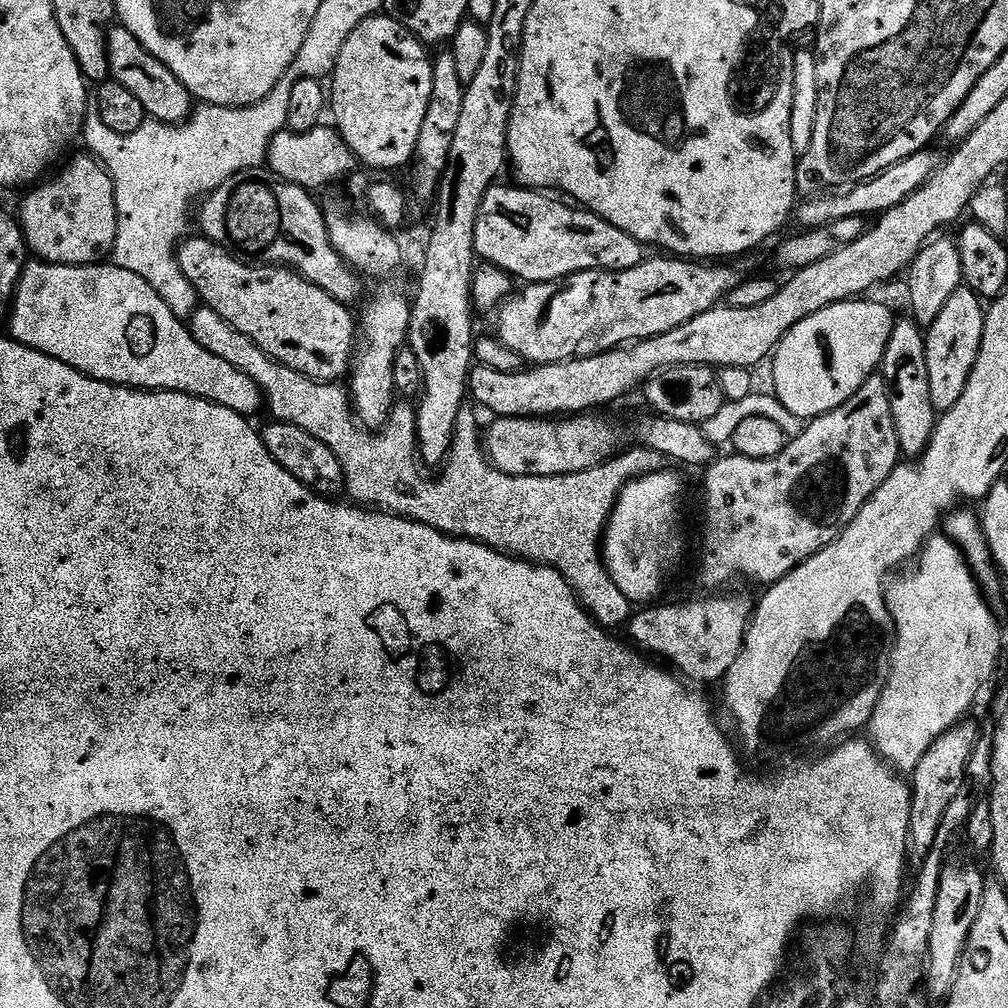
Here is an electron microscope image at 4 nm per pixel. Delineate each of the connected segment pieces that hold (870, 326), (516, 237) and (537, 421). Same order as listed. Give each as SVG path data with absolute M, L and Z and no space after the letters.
M872 298L831 304L798 322L782 338L771 357L774 395L806 422L842 406L869 378L877 375L890 338L894 315Z
M523 186L500 187L492 187L480 207L474 230L476 254L481 261L487 262L493 268L500 268L517 281L524 280L523 282L528 284L550 284L579 272L634 270L634 266L642 266L653 259L654 252L649 245L626 234L626 230L618 230L618 226L606 222L594 212L589 212L580 206L573 206L563 199L551 200L548 197L551 195L541 194L539 191L529 190Z
M568 414L563 418L529 418L526 416L502 416L493 419L492 425L487 425L486 431L482 436L482 447L488 454L488 459L493 468L502 470L506 474L511 476L561 476L562 474L570 472L581 472L587 468L593 468L598 464L603 464L604 461L612 459L621 451L622 445L620 445L620 432L616 429L616 424L612 420L607 420L606 417L600 416L604 414Z

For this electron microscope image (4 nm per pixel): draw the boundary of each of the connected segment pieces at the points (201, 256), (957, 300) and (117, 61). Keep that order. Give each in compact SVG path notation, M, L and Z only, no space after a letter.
M203 235L185 239L176 249L176 261L184 277L194 286L196 293L207 307L214 309L234 330L246 334L270 359L284 364L298 374L312 380L340 382L349 375L358 343L358 320L349 305L338 302L305 276L283 266L257 266L252 262L236 259L231 252L220 248Z
M962 286L950 302L942 306L942 314L938 314L926 330L926 374L930 376L930 402L937 413L949 412L954 402L962 398L966 382L970 382L970 374L974 370L974 362L978 362L978 350L982 346L985 315L986 308L981 297L971 288Z
M113 26L108 30L108 70L115 83L126 86L126 90L130 90L130 94L142 102L145 113L155 123L175 126L184 123L192 115L194 98L186 86L182 86L172 71L158 62L158 58L154 58L154 54L150 54L146 46L142 46L142 42L130 34L128 28Z

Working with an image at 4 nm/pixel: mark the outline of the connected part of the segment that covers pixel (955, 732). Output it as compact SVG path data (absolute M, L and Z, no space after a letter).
M964 718L952 728L942 733L937 740L922 754L922 762L910 774L912 805L910 806L910 856L913 861L925 860L934 846L934 838L938 838L938 826L942 826L942 814L946 814L950 802L962 790L968 779L968 763L972 748L976 744L978 727L972 718Z

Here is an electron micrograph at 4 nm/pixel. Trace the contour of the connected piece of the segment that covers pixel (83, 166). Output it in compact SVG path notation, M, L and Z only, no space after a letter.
M83 155L74 157L68 165L65 163L53 180L37 183L20 204L20 230L37 261L45 264L94 264L103 261L107 257L104 255L107 252L109 255L116 247L120 215L116 209L112 176L95 156Z

